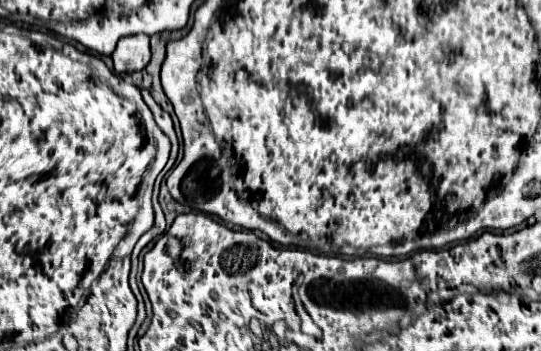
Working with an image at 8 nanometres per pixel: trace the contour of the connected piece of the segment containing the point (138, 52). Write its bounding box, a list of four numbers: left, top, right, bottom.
[112,35,150,73]

